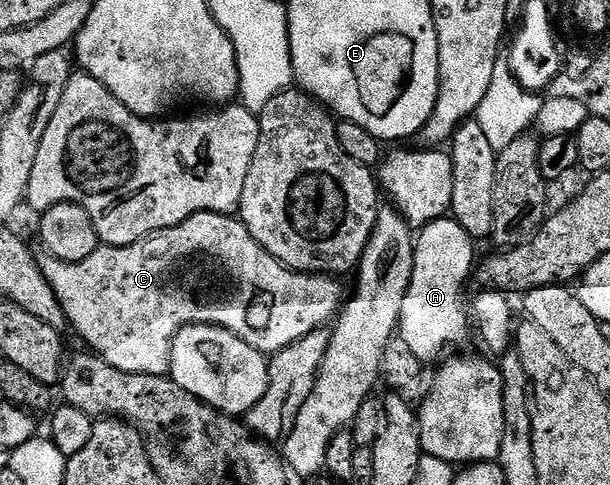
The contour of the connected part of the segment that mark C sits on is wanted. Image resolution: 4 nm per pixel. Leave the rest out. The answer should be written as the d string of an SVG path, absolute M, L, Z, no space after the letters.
M193 214L188 220L184 220L167 230L160 230L156 234L151 234L149 238L142 238L131 246L99 245L98 250L92 252L92 256L88 256L88 260L65 262L59 258L42 256L39 257L38 263L48 280L48 284L52 284L52 292L56 292L56 300L60 300L60 304L64 308L69 329L71 331L74 329L91 346L87 347L97 357L103 358L108 364L112 364L112 368L120 368L120 372L132 372L133 374L165 375L170 369L170 353L174 338L186 326L195 324L199 326L223 326L228 332L240 336L240 340L252 344L252 348L256 348L261 354L273 356L279 350L288 348L296 340L308 336L313 330L321 330L327 324L333 323L344 305L344 293L342 294L342 286L338 283L341 281L337 277L327 276L322 272L295 272L286 266L281 266L272 255L264 252L264 248L260 248L260 244L256 244L256 240L252 240L246 225L237 217L229 214Z

